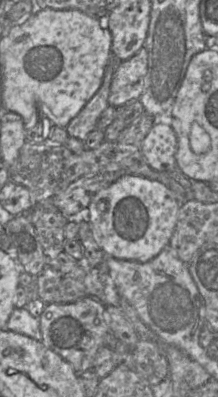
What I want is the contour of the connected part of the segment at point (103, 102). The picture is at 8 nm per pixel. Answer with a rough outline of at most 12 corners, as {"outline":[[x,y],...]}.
{"outline":[[110,56],[101,87],[65,128],[84,141],[109,106],[120,62]]}

